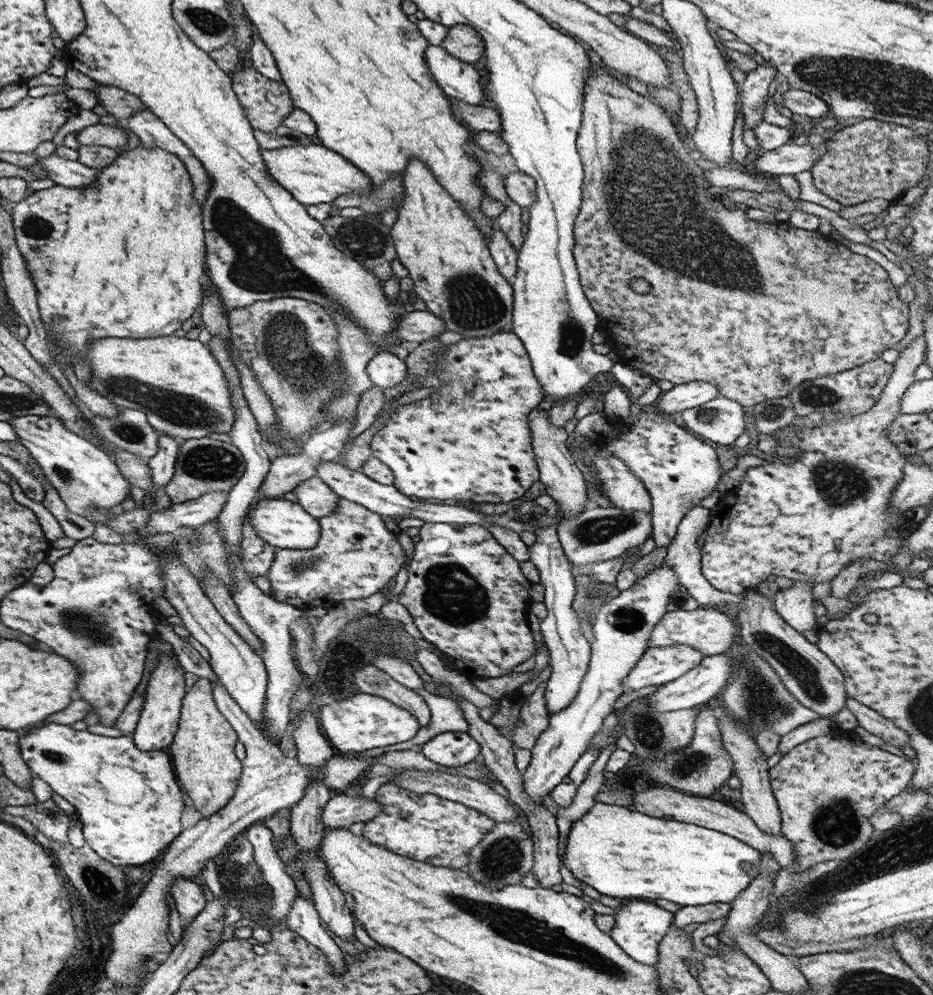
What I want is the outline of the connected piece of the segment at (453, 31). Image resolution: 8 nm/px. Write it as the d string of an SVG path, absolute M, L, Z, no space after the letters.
M456 24L449 28L442 46L450 55L466 62L480 64L485 45L482 36L466 24Z

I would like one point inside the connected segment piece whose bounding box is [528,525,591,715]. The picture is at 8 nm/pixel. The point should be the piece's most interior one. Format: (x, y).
(570, 652)

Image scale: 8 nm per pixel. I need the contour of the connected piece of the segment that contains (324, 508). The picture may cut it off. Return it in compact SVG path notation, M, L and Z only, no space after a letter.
M317 475L298 484L293 493L298 498L298 504L316 519L330 517L337 512L339 497Z

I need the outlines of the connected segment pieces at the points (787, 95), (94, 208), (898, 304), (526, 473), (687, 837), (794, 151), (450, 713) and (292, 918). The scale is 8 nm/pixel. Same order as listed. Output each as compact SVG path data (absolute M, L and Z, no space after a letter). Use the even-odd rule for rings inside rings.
M790 88L779 94L782 104L793 114L810 117L813 121L831 116L831 109L826 101L809 92Z
M138 144L134 149L119 150L118 158L112 164L98 169L98 180L86 188L66 188L54 185L48 189L29 192L20 202L12 206L10 213L15 228L17 248L25 258L31 279L37 290L38 306L44 327L47 329L47 342L52 360L58 356L58 348L54 340L58 340L64 360L72 366L76 360L86 362L88 348L94 340L102 338L156 338L173 335L182 324L194 314L203 299L203 288L200 278L205 272L206 248L203 230L203 206L198 204L192 196L192 180L190 172L182 164L182 160L162 148L144 148Z
M598 59L595 63L596 69L586 77L583 118L577 138L584 178L582 204L573 228L573 252L582 290L598 314L598 331L607 336L606 342L612 350L620 350L616 352L620 358L617 362L634 366L634 369L657 380L670 380L675 385L692 380L710 382L718 388L721 396L739 402L744 408L751 408L764 400L788 397L792 390L806 380L850 370L881 358L882 352L894 348L904 338L910 326L909 304L898 298L898 288L892 284L880 264L850 251L840 241L817 230L796 228L788 221L756 222L749 219L741 209L727 209L720 196L708 192L712 184L704 178L704 169L690 156L691 149L680 139L671 117L658 104L612 77ZM632 278L644 278L650 284L650 291L644 294L634 292L630 287Z
M506 328L487 337L461 339L456 343L449 344L446 353L438 357L436 370L438 370L436 377L440 378L442 384L434 392L430 392L430 397L426 396L426 398L421 400L396 407L396 411L390 415L390 419L384 423L384 427L372 435L370 451L373 457L390 468L390 471L393 472L393 486L408 499L418 498L424 502L440 502L444 500L453 500L455 502L472 501L486 507L488 504L510 502L521 498L534 482L539 480L535 454L531 445L532 429L530 429L530 423L528 422L528 414L530 414L532 408L536 408L542 402L544 393L546 393L542 390L542 386L538 384L538 378L534 374L530 357L523 342L514 334L512 328Z
M596 801L584 816L573 821L566 836L562 864L576 880L606 896L648 901L664 898L682 907L693 907L710 902L731 903L760 873L760 851L724 832Z
M830 140L813 147L811 144L797 145L791 141L778 148L768 150L762 157L756 158L750 167L755 172L766 174L776 178L780 175L798 174L804 170L810 170L828 149Z
M418 688L418 690L412 691L416 691L416 693L420 693L420 695L424 697L424 701L426 701L426 704L428 705L428 708L431 712L430 727L420 729L414 737L410 738L410 740L406 740L406 742L398 742L398 744L390 744L388 746L364 750L362 752L364 756L378 756L389 751L419 749L425 742L428 742L428 740L434 738L434 736L437 736L438 734L442 734L444 732L467 732L469 730L469 724L468 721L464 718L464 713L462 713L462 707L460 707L460 703L450 700L448 697L433 694L429 691L426 691L424 688Z
M297 891L296 900L290 908L290 914L285 923L288 928L298 933L326 956L334 977L337 975L342 977L347 972L343 951L332 940L330 934L322 928L320 916L312 900L305 898Z

